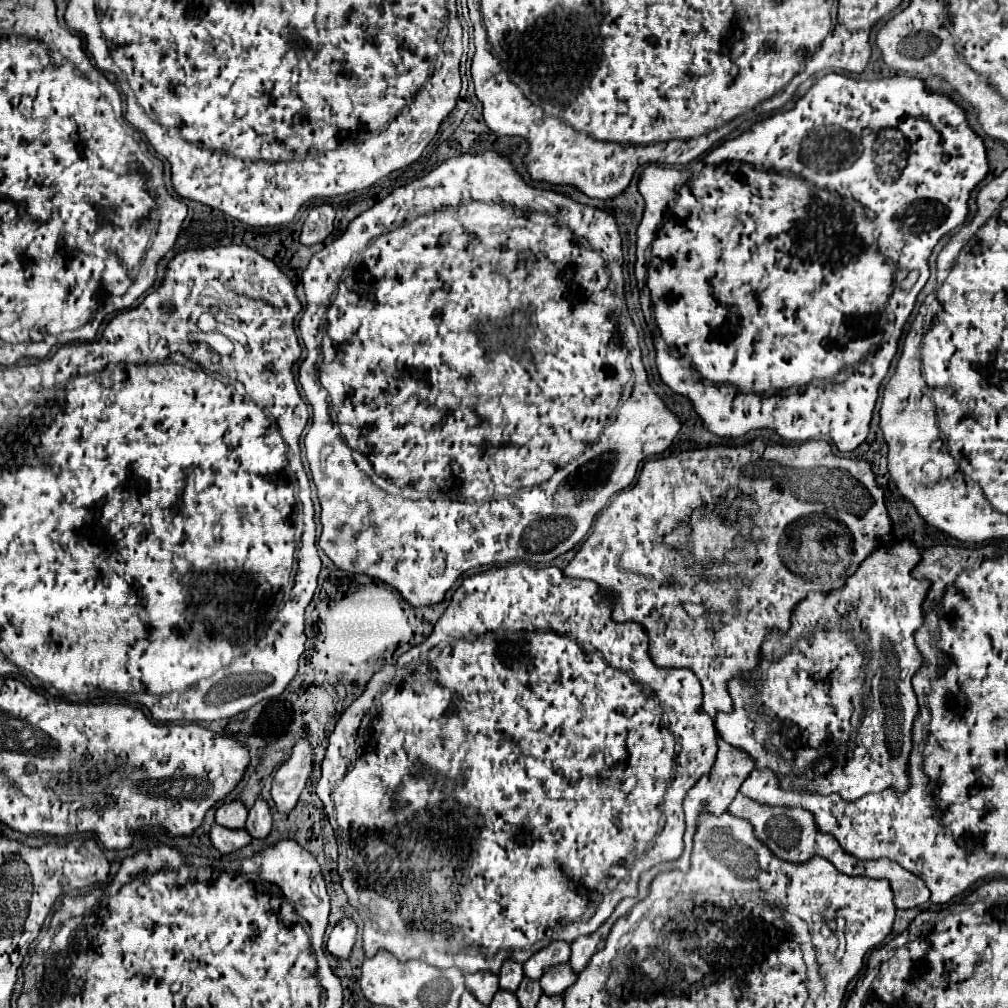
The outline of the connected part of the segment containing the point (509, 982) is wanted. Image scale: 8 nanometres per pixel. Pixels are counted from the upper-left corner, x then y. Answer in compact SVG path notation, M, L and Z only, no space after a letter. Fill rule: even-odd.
M506 959L502 969L500 969L500 987L508 989L508 991L516 991L522 977L524 977L522 965L518 961L514 961L514 959Z

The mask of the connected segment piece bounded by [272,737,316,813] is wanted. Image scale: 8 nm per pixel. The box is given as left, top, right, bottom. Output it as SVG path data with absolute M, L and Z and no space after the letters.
M302 737L292 747L290 757L276 771L272 783L272 799L278 811L288 813L296 805L306 781L312 775L314 755L314 745L308 737Z

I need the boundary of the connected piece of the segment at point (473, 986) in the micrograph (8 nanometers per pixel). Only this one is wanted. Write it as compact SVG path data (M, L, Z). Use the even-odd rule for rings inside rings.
M490 971L466 973L466 989L472 991L484 1005L490 1005L490 999L498 991L498 975Z

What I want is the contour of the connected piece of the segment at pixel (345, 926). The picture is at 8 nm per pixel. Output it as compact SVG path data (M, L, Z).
M344 917L328 935L328 951L338 957L348 957L356 941L356 923L352 917Z

